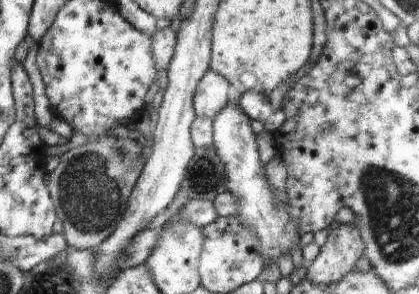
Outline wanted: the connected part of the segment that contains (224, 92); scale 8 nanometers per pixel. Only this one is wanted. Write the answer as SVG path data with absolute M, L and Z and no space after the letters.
M208 69L194 91L193 106L197 116L216 117L234 96L231 83L219 73Z

